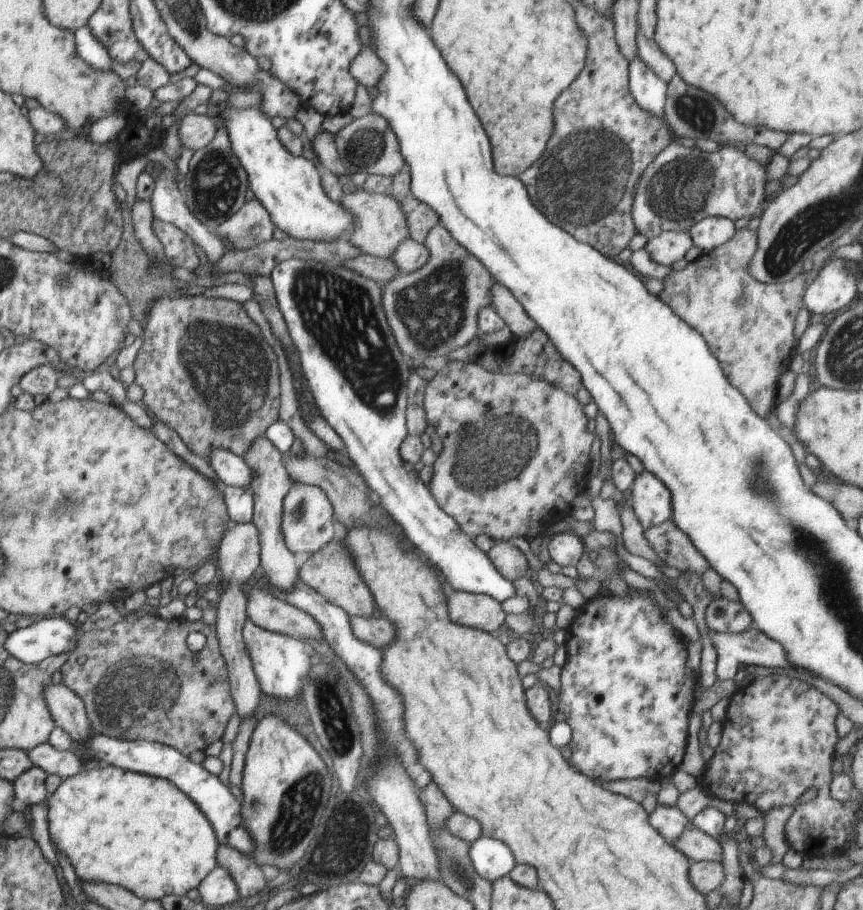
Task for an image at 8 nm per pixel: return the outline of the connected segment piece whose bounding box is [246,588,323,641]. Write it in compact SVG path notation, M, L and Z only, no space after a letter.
M267 588L247 593L247 618L260 628L289 637L323 640L320 623L304 610L278 600Z

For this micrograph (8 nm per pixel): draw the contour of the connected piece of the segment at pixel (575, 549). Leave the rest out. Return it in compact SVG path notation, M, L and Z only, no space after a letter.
M558 532L545 544L546 558L554 560L562 567L576 567L583 552L584 545L581 538L572 532Z

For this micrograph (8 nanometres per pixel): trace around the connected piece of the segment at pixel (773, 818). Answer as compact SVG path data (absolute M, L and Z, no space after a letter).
M776 806L767 812L764 818L764 831L762 834L765 846L772 852L768 865L781 863L784 855L790 848L785 839L784 826L787 818L793 813L792 807Z

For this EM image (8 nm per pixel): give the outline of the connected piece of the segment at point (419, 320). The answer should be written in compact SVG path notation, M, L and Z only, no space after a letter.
M438 222L426 235L425 245L429 250L428 262L411 273L398 274L383 290L382 304L388 324L402 354L410 360L422 362L427 356L449 356L456 349L466 346L478 330L478 311L491 304L490 287L492 275L461 244L458 244L446 227Z

